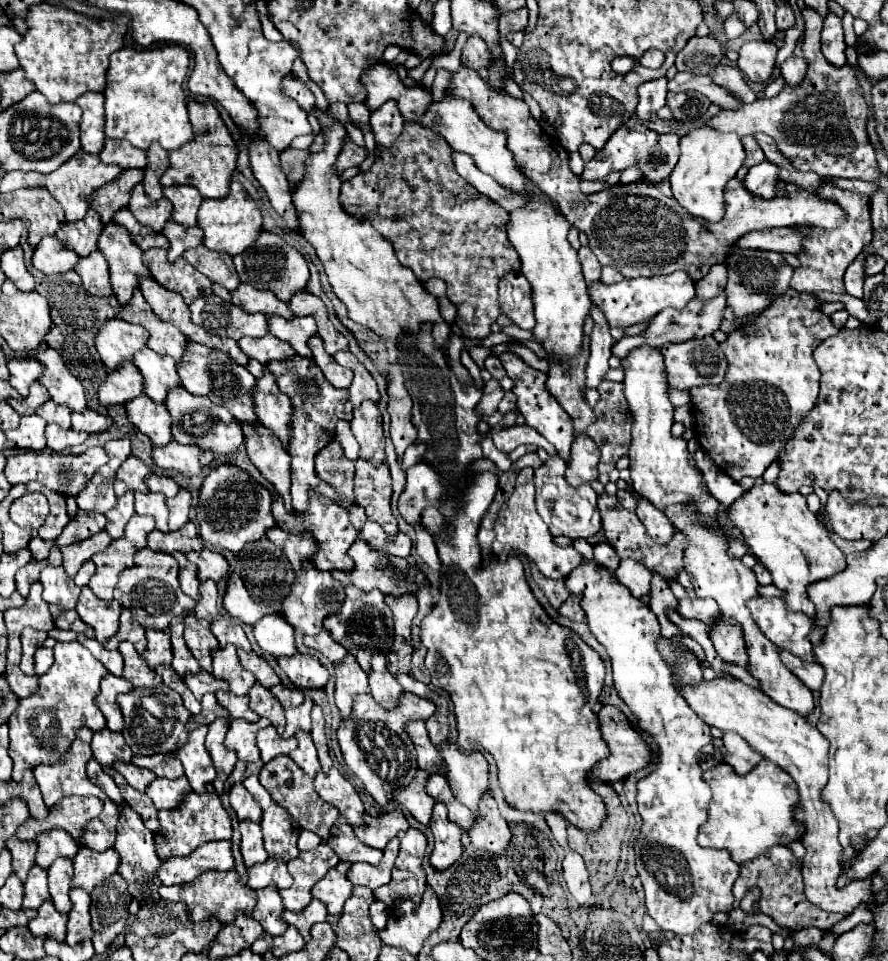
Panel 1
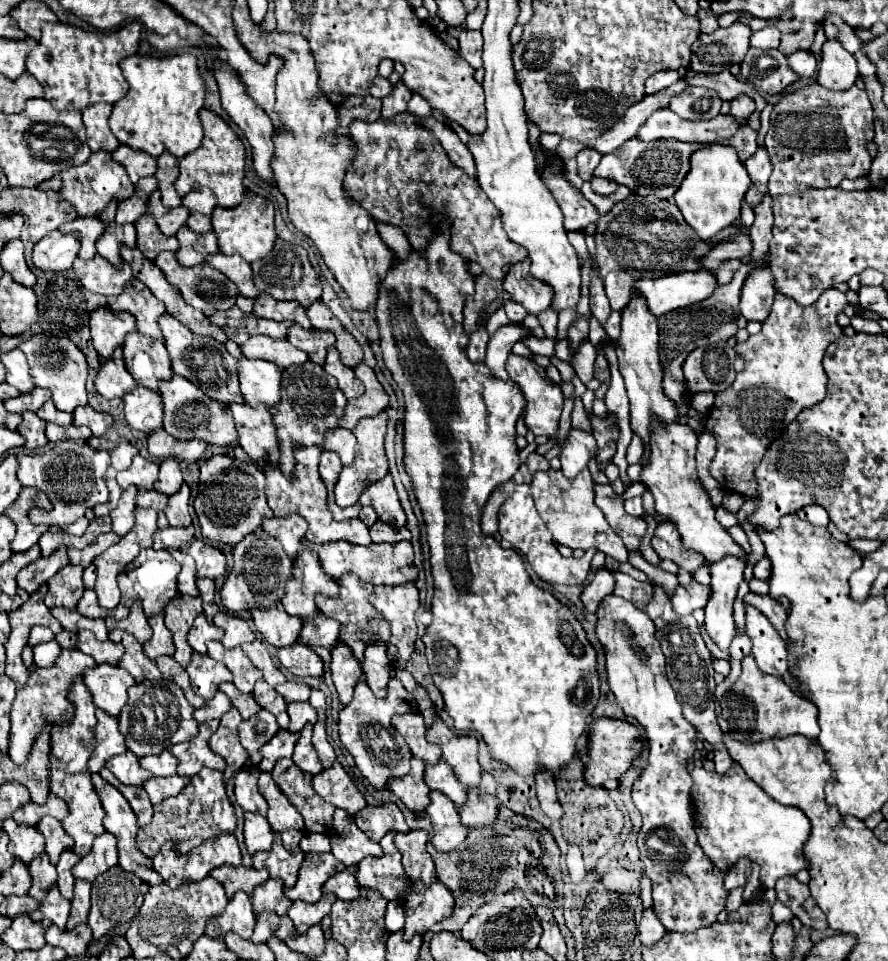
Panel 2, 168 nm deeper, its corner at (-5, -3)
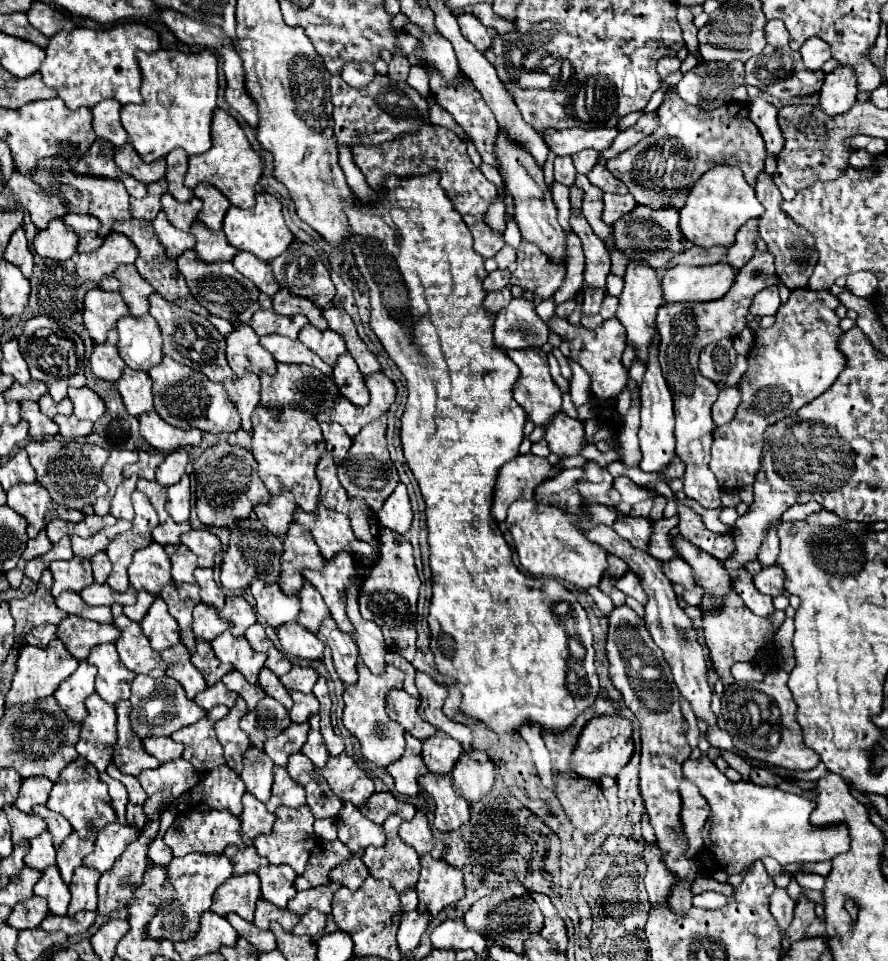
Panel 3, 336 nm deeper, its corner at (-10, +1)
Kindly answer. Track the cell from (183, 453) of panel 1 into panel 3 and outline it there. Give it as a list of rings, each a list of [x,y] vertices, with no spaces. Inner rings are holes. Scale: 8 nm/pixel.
[[[147,412],[145,416],[139,416],[139,424],[141,424],[141,436],[155,450],[161,452],[173,452],[183,446],[197,446],[201,442],[201,432],[197,430],[185,432],[173,428],[171,424],[165,424],[165,420],[157,416],[157,412]]]

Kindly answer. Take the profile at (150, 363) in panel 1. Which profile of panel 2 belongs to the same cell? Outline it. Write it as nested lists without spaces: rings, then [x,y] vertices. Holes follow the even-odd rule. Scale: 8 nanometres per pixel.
[[[140,332],[126,336],[124,362],[132,378],[146,388],[154,388],[154,392],[158,392],[160,382],[174,374],[166,346],[160,340],[142,336]]]

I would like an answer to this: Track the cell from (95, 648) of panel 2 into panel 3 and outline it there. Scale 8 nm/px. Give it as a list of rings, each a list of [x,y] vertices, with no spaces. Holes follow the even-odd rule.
[[[67,616],[57,626],[57,638],[77,660],[85,660],[93,646],[103,642],[115,642],[119,636],[121,632],[115,624],[99,624],[81,616]]]

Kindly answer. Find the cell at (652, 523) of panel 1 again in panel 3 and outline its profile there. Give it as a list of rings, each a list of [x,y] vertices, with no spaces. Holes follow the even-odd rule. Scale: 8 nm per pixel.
[[[681,536],[673,538],[673,544],[681,554],[681,558],[687,560],[687,564],[693,568],[693,578],[697,580],[697,586],[705,590],[699,602],[701,630],[705,632],[705,644],[709,648],[713,670],[725,684],[733,684],[735,680],[731,676],[731,666],[735,662],[753,662],[753,656],[757,656],[757,648],[761,648],[765,640],[773,640],[775,632],[785,620],[785,612],[775,610],[773,616],[769,616],[769,620],[761,620],[761,616],[753,616],[753,612],[749,612],[749,608],[741,604],[741,596],[733,592],[733,584],[725,568],[721,568],[719,572],[719,562],[713,556],[697,550],[693,544],[687,544],[687,540]]]

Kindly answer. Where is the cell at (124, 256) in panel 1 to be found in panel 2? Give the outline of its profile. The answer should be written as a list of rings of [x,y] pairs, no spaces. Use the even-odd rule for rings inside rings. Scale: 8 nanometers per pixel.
[[[112,202],[100,214],[100,220],[106,224],[106,232],[96,242],[96,248],[98,248],[98,254],[104,256],[112,266],[120,268],[122,266],[120,248],[122,246],[136,248],[136,228],[134,228],[134,224],[122,224],[122,226],[116,224],[114,222],[114,214],[116,214],[116,202]]]

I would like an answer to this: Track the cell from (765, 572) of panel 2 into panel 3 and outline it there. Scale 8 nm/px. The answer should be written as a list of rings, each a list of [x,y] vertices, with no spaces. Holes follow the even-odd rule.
[[[773,524],[773,528],[769,528],[769,534],[765,534],[765,540],[763,540],[763,544],[761,544],[761,552],[757,554],[757,560],[759,560],[763,566],[775,564],[775,560],[777,560],[777,556],[779,556],[777,528],[779,528],[779,524]]]

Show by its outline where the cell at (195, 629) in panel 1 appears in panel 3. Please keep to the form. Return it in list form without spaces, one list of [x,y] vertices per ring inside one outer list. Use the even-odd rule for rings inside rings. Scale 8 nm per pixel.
[[[199,602],[193,610],[193,632],[197,638],[203,638],[207,642],[211,642],[215,636],[219,636],[221,632],[227,630],[227,620],[221,620],[219,612],[211,606],[211,604],[203,604]]]

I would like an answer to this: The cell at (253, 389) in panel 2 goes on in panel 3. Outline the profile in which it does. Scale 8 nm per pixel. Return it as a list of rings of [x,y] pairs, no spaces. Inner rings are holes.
[[[235,326],[233,332],[227,336],[227,362],[237,378],[241,378],[247,370],[259,372],[275,372],[273,356],[261,348],[259,336],[251,326]]]

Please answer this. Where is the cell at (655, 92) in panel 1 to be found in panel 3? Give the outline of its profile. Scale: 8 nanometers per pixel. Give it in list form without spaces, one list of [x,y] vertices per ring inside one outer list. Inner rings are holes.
[[[663,56],[657,64],[657,72],[661,78],[667,78],[671,72],[679,70],[679,66],[681,66],[681,60],[677,56]]]

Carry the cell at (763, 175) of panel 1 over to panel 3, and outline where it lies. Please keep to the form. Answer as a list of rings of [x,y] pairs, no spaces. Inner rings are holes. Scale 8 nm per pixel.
[[[755,252],[753,260],[749,260],[735,278],[735,284],[731,290],[713,302],[693,302],[693,304],[663,304],[657,312],[657,332],[661,336],[661,348],[659,348],[659,362],[663,368],[663,376],[669,384],[669,390],[673,394],[675,404],[675,436],[677,436],[677,456],[685,462],[687,470],[683,476],[685,488],[683,492],[687,498],[697,500],[703,508],[715,510],[721,508],[721,488],[717,486],[717,480],[713,472],[709,470],[711,460],[711,442],[713,442],[713,430],[715,424],[711,420],[711,406],[717,400],[719,388],[713,380],[701,376],[699,372],[699,352],[713,340],[723,338],[737,338],[747,320],[747,312],[751,306],[751,300],[757,292],[761,292],[767,286],[779,284],[779,278],[775,274],[773,256],[769,252]]]

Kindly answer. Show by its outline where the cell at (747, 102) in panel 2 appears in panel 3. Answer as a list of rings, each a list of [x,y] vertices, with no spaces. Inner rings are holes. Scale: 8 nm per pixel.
[[[763,98],[751,100],[749,108],[751,108],[751,122],[759,128],[761,136],[765,140],[765,146],[767,146],[767,154],[777,158],[785,144],[781,128],[777,124],[777,108]]]

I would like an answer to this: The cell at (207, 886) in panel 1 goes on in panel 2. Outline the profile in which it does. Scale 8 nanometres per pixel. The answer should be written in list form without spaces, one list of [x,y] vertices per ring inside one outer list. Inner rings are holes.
[[[220,866],[220,868],[214,868],[210,872],[210,876],[224,886],[228,898],[232,898],[236,894],[236,890],[244,890],[248,896],[252,896],[254,888],[264,884],[270,878],[266,868],[254,870],[254,868],[244,868],[244,866],[238,866],[238,868]]]

